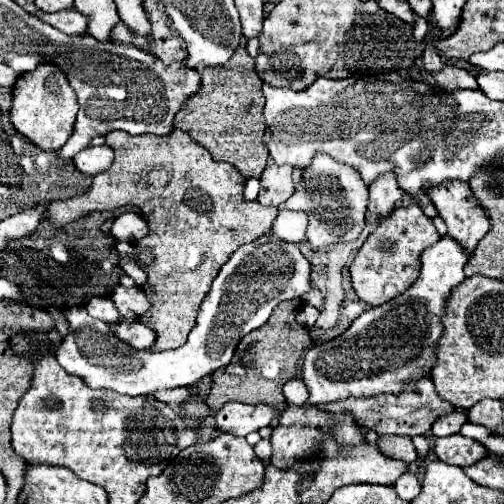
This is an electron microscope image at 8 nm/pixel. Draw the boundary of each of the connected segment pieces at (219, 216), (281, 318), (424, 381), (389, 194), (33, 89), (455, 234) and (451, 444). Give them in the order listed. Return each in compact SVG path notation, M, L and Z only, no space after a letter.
M174 130L166 138L130 136L126 132L110 132L106 134L106 146L114 150L112 166L94 176L94 182L86 194L52 202L48 206L48 220L54 226L66 226L74 222L76 218L86 216L94 210L108 210L108 198L110 198L110 210L126 205L138 206L148 226L158 226L158 232L150 230L146 238L136 242L138 246L148 248L156 256L154 264L144 266L148 274L148 282L142 286L142 290L152 302L152 308L144 316L140 316L140 320L158 334L152 350L180 348L186 342L190 330L194 328L198 308L204 296L208 294L212 280L220 272L220 266L224 266L224 262L228 262L228 258L240 246L256 240L262 234L268 234L278 210L262 206L256 200L246 202L242 196L246 180L236 170L232 170L232 166L224 162L214 162L208 150L200 148L200 144L196 144L182 130Z
M282 302L272 312L272 318L260 330L248 334L248 338L240 340L232 362L224 370L216 370L212 374L212 388L206 404L212 410L222 408L226 402L244 402L244 404L270 404L282 408L286 398L282 394L282 386L296 378L296 362L302 352L312 344L308 330L296 324L294 316L298 314L302 302Z
M430 376L420 378L420 382L416 382L416 388L402 390L398 396L392 394L380 394L380 396L372 396L372 398L342 398L336 402L328 402L328 404L320 404L318 408L323 411L334 412L334 414L352 414L356 424L374 430L378 436L418 436L418 434L428 434L432 424L436 422L436 418L450 414L454 410L454 406L450 402L444 402L438 394L436 388L432 386Z
M384 174L370 186L370 204L368 210L376 214L378 218L388 218L392 210L396 208L396 202L400 202L404 192L398 188L396 176Z
M42 62L34 72L26 72L16 80L10 120L20 134L30 138L42 150L58 150L66 144L74 130L76 114L76 94L70 88L64 74L58 68L54 68L54 64Z
M442 182L440 186L432 186L428 196L446 222L448 234L472 254L476 244L490 230L490 220L476 202L470 186L464 182Z
M462 434L436 438L434 452L442 462L462 466L462 468L472 466L474 462L478 462L486 456L486 448L480 442L464 438Z

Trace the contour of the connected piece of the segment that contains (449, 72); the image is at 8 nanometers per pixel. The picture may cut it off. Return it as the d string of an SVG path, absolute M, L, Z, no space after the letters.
M444 66L442 72L436 72L436 74L432 74L432 76L434 76L434 80L436 80L442 88L446 88L446 90L454 90L454 88L478 88L476 78L474 78L470 72L462 70L462 68Z

